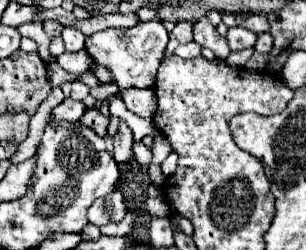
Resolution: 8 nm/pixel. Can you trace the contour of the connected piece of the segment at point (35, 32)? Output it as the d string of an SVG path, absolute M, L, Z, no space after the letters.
M33 21L33 23L29 23L29 25L21 25L21 27L17 27L17 31L19 31L21 35L31 37L31 39L39 45L39 57L49 65L49 61L51 61L49 41L51 41L51 39L45 35L45 31L43 31L43 23L41 23L41 21Z

